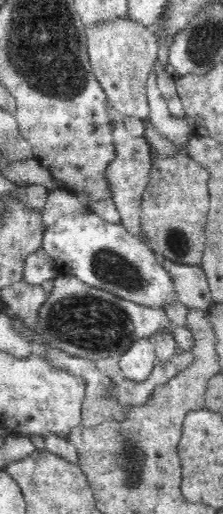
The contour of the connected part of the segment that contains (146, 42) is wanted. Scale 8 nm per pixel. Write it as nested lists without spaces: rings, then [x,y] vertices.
[[[126,16],[116,20],[98,22],[92,26],[85,26],[86,43],[88,43],[88,56],[93,72],[102,86],[108,102],[124,117],[127,115],[138,116],[146,125],[146,141],[150,144],[151,156],[170,156],[179,148],[164,139],[149,121],[149,103],[147,100],[147,81],[149,74],[155,73],[156,58],[158,54],[158,39],[153,28],[134,22]]]

